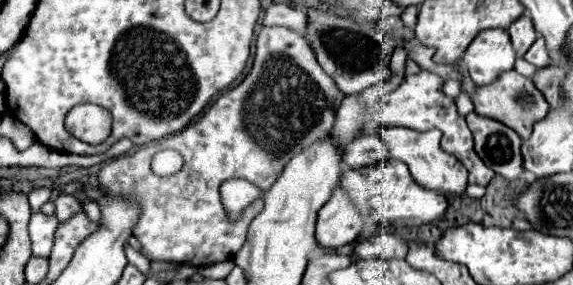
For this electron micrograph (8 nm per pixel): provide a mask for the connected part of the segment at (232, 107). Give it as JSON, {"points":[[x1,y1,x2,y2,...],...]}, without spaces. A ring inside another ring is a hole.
{"points":[[262,26,256,38,256,58,254,58,252,70,236,88,224,90,218,96,218,100,202,114,202,118,196,124,186,126,180,134,176,132,160,140,158,144,140,148,132,156,124,154,124,156,112,158,98,172,98,186,108,196,132,198,140,206,140,216,136,220,136,226,132,228,132,236,136,236,136,240,140,242,142,254,148,260,190,264,194,268,232,260,236,252,240,252,240,248,244,246,248,226,262,212,264,200,262,198,254,200,250,206,242,210,238,220,230,220,220,198,220,184,228,178,244,178,266,192,276,182,284,164,292,156,308,148,308,144,314,144,316,140,324,140,326,136,330,136,330,130,336,120,336,110,342,100,344,100,344,94,336,88,334,80,320,68,304,36,300,36,298,32,292,32,290,28],[296,64,306,74,296,74],[164,148,178,150,184,158,184,166,180,172,172,176,158,178,150,170,150,160,158,150,164,150]]}

